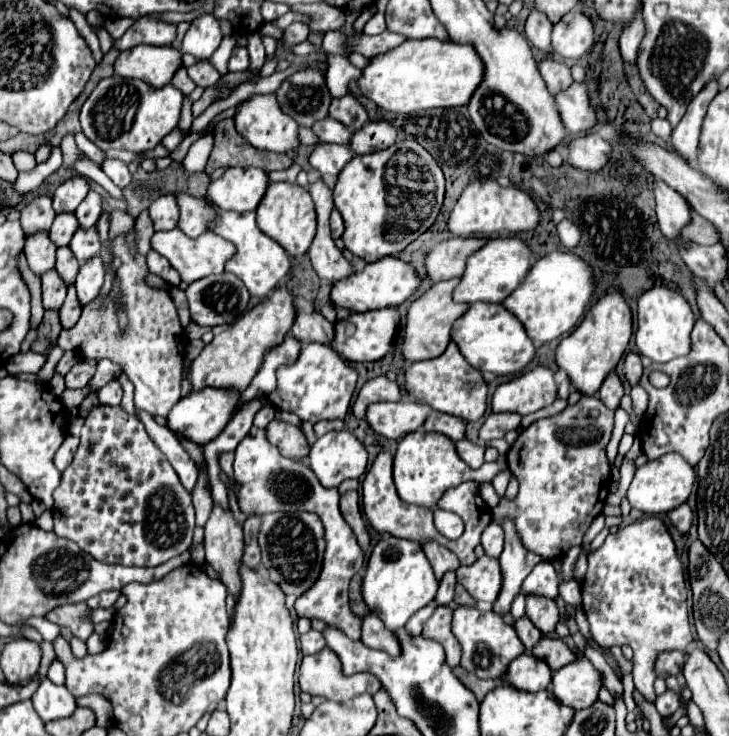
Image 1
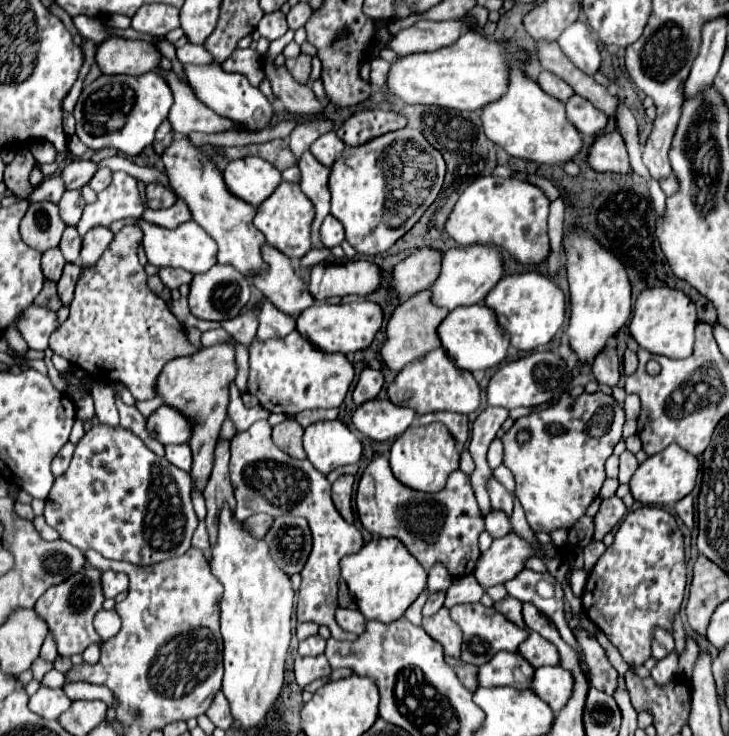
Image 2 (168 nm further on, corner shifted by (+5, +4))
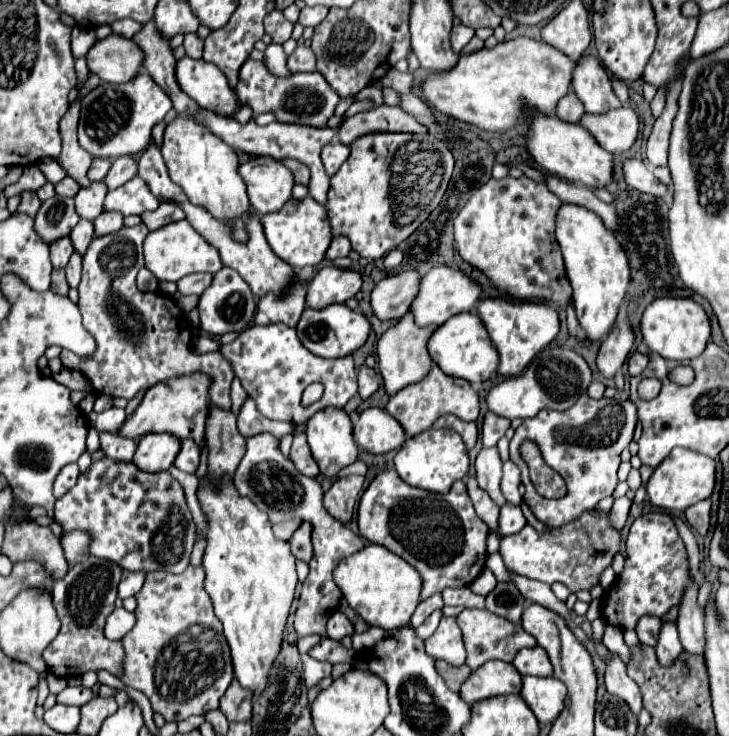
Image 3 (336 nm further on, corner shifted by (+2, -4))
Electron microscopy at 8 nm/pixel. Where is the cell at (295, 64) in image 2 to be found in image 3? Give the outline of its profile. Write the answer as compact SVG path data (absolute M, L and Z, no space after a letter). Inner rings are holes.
M300 44L290 56L288 56L288 70L294 72L312 72L316 70L316 56L310 46Z

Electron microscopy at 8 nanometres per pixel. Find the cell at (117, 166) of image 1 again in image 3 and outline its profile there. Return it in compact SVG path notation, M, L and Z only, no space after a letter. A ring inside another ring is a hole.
M136 176L124 186L118 186L108 192L104 210L118 210L124 216L130 216L142 214L144 210L156 210L158 204L160 200L150 192L148 184L140 176Z

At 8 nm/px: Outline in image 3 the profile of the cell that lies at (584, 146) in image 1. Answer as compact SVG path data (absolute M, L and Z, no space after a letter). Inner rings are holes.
M634 158L626 160L624 162L624 178L626 178L628 186L632 186L644 194L656 196L656 198L660 198L668 192L666 184L662 184L642 160L634 160Z

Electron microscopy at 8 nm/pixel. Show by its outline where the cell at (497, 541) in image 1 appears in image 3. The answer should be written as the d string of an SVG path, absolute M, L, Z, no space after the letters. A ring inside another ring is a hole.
M506 502L500 508L500 534L502 536L510 536L510 534L520 532L524 528L524 524L526 524L526 518L524 518L520 506Z

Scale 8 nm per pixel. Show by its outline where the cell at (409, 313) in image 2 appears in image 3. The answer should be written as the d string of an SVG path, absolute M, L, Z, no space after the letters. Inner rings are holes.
M406 314L396 326L392 326L390 330L386 330L378 344L376 344L376 354L378 354L378 370L382 374L382 380L384 380L384 390L388 396L396 394L398 390L402 390L404 386L408 384L416 384L420 382L428 370L432 368L432 360L428 356L428 350L426 350L426 342L428 338L432 336L436 326L424 326L424 328L418 328L414 322L412 322L412 314Z

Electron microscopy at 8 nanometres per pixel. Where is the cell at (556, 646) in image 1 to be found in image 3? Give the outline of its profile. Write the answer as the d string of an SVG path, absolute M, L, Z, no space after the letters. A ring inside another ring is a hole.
M540 646L534 648L524 648L516 654L512 662L522 676L552 676L552 664L548 662L548 654L540 650Z

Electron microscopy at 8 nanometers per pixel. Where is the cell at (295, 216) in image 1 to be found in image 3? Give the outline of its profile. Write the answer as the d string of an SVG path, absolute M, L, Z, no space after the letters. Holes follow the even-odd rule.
M306 196L302 200L292 200L292 204L288 200L280 212L262 216L262 226L264 226L264 234L266 234L266 240L272 246L272 250L284 262L288 262L292 268L320 264L320 260L324 258L324 254L332 242L326 208L310 196Z

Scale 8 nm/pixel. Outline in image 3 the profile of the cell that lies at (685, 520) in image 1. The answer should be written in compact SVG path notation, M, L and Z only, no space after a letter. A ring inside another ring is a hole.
M702 500L702 502L698 502L686 510L688 524L702 536L710 528L710 510L712 510L712 500Z

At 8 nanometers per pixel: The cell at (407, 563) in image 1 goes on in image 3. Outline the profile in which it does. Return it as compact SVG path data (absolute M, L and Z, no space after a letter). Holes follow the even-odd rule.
M368 544L360 552L340 560L334 570L334 580L350 608L354 608L370 626L382 630L406 626L420 602L420 574L416 574L400 556L378 544Z

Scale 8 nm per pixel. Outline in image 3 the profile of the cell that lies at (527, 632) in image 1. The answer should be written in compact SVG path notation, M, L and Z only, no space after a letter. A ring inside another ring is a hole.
M498 582L496 588L486 596L486 610L504 616L516 624L522 618L524 604L526 604L524 596L512 582Z

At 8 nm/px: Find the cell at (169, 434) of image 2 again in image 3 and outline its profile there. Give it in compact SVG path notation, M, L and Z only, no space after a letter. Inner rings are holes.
M150 434L138 442L132 462L142 472L164 472L174 464L180 450L180 440L168 438L168 434Z

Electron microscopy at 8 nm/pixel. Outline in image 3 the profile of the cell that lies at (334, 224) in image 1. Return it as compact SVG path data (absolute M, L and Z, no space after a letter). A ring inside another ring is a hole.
M334 238L330 248L328 248L328 252L326 252L326 258L328 260L336 260L340 256L348 256L348 252L350 252L348 238Z

